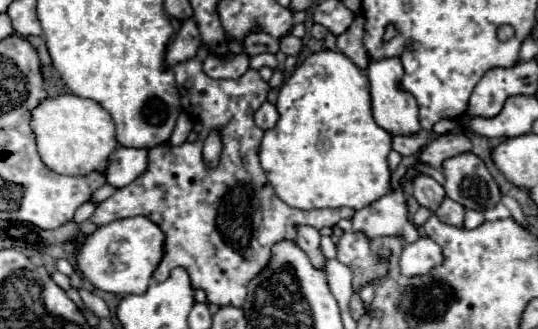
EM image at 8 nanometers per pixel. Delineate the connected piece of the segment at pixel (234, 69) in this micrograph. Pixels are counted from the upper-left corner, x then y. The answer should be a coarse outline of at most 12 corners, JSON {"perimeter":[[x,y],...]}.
{"perimeter":[[209,54],[203,72],[211,78],[239,78],[247,54]]}

